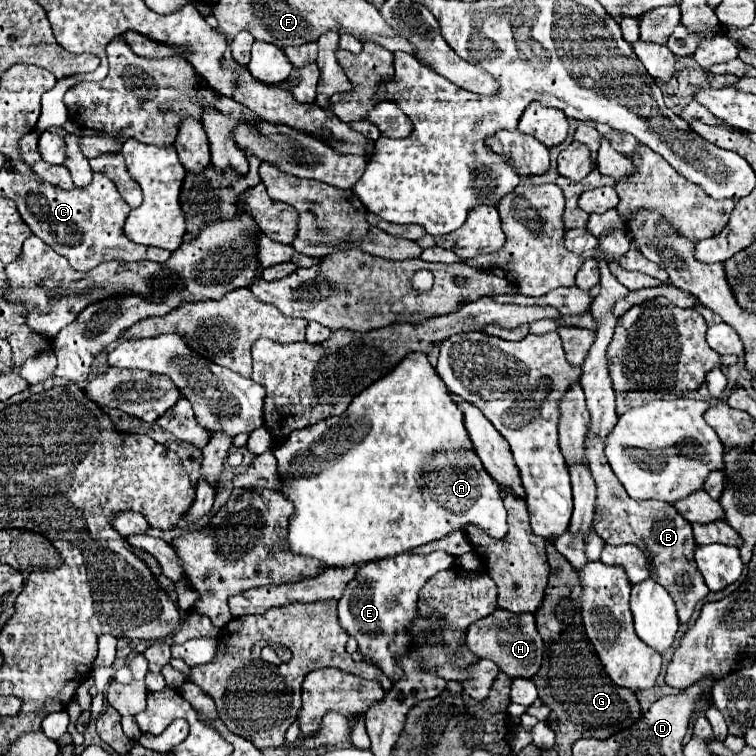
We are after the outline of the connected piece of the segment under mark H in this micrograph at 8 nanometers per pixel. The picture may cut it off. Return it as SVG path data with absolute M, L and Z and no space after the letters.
M495 609L495 613L491 613L489 617L475 621L467 629L467 647L475 651L477 657L495 661L499 669L507 673L509 677L531 679L539 671L543 661L543 639L537 633L535 617L533 615L515 617L513 613L507 613L505 609Z

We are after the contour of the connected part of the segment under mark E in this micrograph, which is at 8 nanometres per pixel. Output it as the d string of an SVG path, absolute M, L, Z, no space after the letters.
M407 551L389 559L385 557L379 561L369 561L359 569L357 577L347 585L343 597L339 599L341 627L357 639L359 653L375 667L379 667L391 679L391 683L397 683L403 677L403 669L399 669L397 657L403 657L413 645L407 633L419 617L417 593L421 585L441 569L454 565L455 558L443 551L429 555L411 555Z

